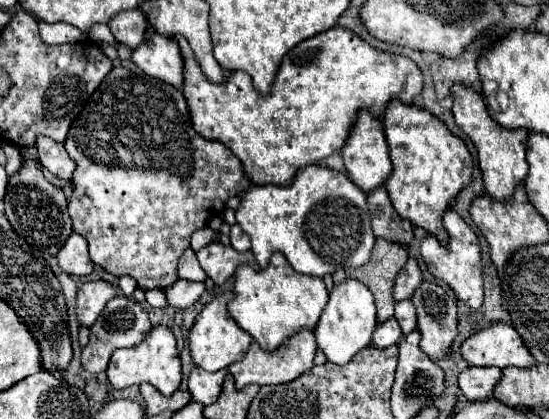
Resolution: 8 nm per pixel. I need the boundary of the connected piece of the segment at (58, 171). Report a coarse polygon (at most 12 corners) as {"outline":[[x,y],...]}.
{"outline":[[37,137],[39,161],[55,177],[71,181],[75,163],[63,143]]}

